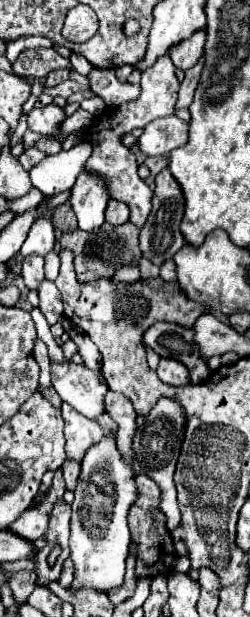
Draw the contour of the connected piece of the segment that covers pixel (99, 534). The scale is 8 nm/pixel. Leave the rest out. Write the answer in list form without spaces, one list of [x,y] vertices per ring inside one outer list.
[[[111,434],[87,450],[81,462],[81,476],[75,488],[75,500],[71,504],[71,560],[75,576],[69,590],[97,590],[107,594],[109,590],[121,588],[125,578],[125,560],[129,556],[129,528],[127,512],[135,502],[137,486],[131,466],[121,460],[115,438]]]

